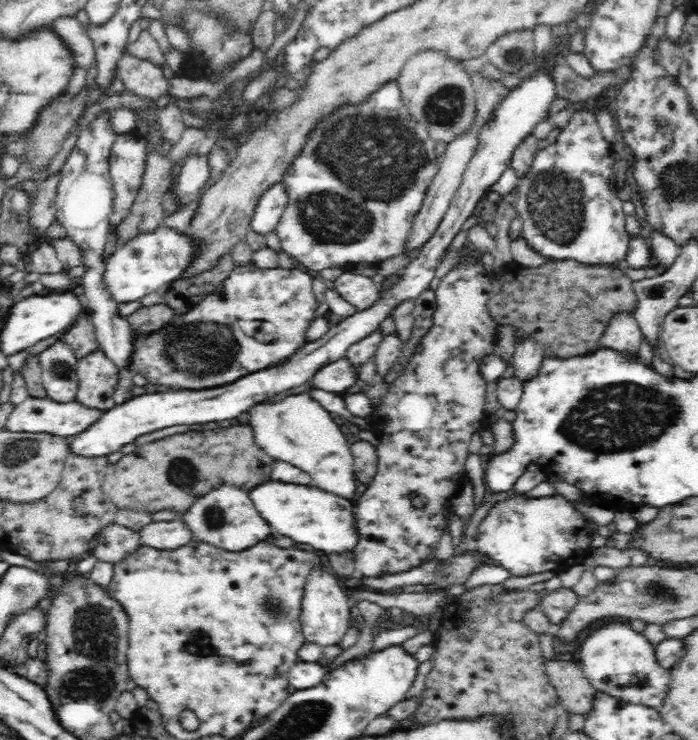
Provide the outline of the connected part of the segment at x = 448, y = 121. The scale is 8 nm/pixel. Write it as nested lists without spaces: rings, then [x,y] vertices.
[[[422,51],[412,56],[402,68],[395,83],[402,102],[411,116],[424,126],[432,139],[452,142],[476,118],[475,88],[464,62],[438,51]]]

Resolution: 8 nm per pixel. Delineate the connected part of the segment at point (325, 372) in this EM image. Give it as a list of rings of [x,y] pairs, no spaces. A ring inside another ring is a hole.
[[[346,357],[319,368],[310,378],[313,386],[336,394],[342,394],[356,383],[360,383],[358,370],[351,367]]]

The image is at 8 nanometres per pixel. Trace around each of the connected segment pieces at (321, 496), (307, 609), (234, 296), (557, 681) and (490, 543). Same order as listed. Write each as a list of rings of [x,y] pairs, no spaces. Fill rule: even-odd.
[[[264,482],[248,492],[260,516],[268,522],[272,534],[288,536],[300,544],[310,544],[323,553],[352,551],[358,544],[353,502],[334,496],[330,492],[284,482]]]
[[[320,566],[312,572],[312,576],[304,586],[303,608],[299,619],[305,642],[317,644],[320,647],[340,645],[344,634],[350,628],[352,619],[348,598],[346,591],[338,584],[329,568]]]
[[[251,263],[235,267],[230,277],[220,284],[218,289],[211,291],[190,312],[177,315],[166,328],[146,338],[135,338],[135,334],[132,334],[134,372],[156,385],[164,385],[177,390],[198,390],[225,385],[234,382],[237,378],[276,366],[280,361],[286,361],[305,344],[306,331],[316,318],[314,312],[318,303],[312,293],[314,275],[301,267],[260,270]],[[252,320],[274,320],[274,332],[276,332],[274,340],[262,342],[262,340],[256,340],[254,336],[248,336],[244,322],[252,322]]]
[[[546,659],[546,674],[568,713],[586,714],[596,692],[579,663]]]
[[[514,494],[498,500],[478,525],[478,553],[503,566],[514,576],[557,571],[563,567],[582,565],[588,556],[597,525],[586,520],[564,496],[528,498]]]

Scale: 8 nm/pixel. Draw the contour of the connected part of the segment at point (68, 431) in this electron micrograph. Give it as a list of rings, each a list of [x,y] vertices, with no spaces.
[[[27,398],[16,405],[6,420],[5,427],[14,432],[28,432],[32,434],[49,434],[50,436],[71,437],[94,424],[102,412],[82,406],[75,400],[68,403],[59,403],[50,398]]]

